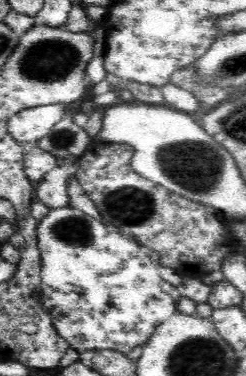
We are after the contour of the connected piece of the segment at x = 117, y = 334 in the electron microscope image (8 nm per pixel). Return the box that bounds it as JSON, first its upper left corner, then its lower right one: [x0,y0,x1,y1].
[36,205,182,354]

